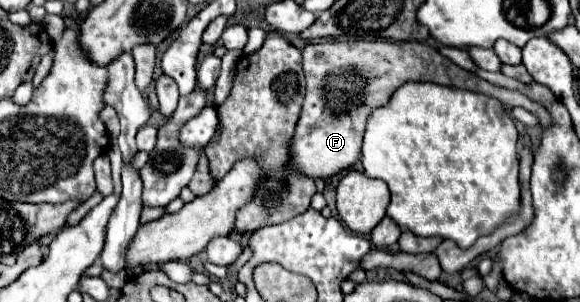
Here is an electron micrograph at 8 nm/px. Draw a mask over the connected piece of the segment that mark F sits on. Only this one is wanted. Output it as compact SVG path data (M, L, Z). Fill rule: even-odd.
M331 41L309 43L303 49L303 71L307 77L307 95L303 101L297 133L291 147L291 165L309 177L331 177L341 169L351 167L361 157L361 143L367 119L373 109L389 103L397 87L407 81L435 81L495 97L509 107L525 107L546 129L551 125L551 115L545 107L529 101L523 93L499 89L489 85L471 71L461 69L449 57L441 55L435 47L419 41Z

